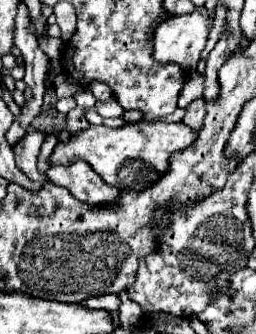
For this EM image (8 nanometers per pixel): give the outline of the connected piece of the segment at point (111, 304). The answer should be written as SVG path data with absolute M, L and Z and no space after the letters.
M105 294L105 296L95 296L91 300L83 302L87 308L103 308L109 312L117 312L117 308L121 306L121 300L117 294Z

